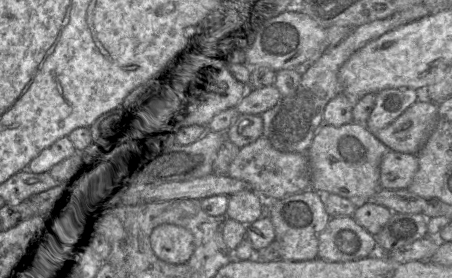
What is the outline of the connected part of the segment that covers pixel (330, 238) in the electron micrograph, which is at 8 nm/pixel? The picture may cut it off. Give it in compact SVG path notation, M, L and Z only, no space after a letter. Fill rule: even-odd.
M352 216L331 217L319 235L318 258L329 262L349 262L379 253L374 235L359 225Z

